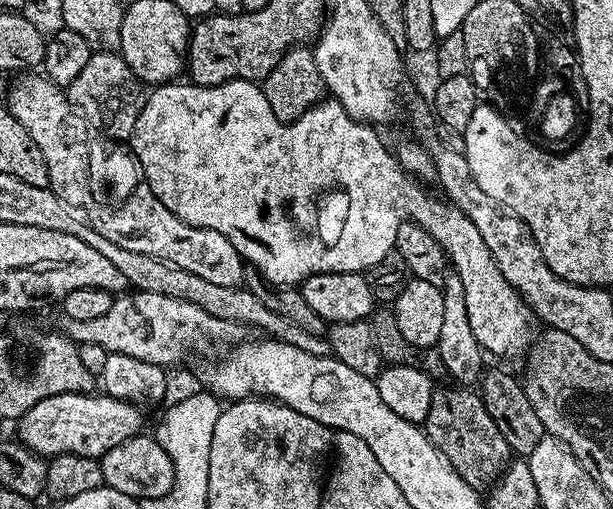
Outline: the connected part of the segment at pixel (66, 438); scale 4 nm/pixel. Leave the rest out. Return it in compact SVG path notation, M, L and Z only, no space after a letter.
M95 393L59 394L38 400L38 404L18 420L20 445L48 460L57 458L59 454L77 454L99 460L111 446L141 433L141 411L137 407L107 396L96 397Z

